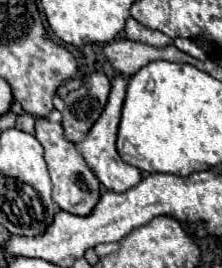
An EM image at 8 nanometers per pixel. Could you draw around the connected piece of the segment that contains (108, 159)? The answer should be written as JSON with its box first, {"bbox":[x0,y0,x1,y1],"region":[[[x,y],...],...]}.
{"bbox":[77,74,143,192],"region":[[[117,74],[113,78],[111,92],[109,92],[109,100],[107,100],[105,110],[101,112],[99,120],[91,126],[91,130],[85,136],[85,140],[81,140],[77,144],[77,148],[83,154],[83,158],[89,164],[89,168],[103,182],[103,186],[107,190],[113,190],[113,192],[127,192],[129,188],[137,186],[141,182],[141,178],[143,178],[141,176],[141,170],[135,168],[135,166],[129,166],[127,162],[123,162],[123,158],[119,156],[119,152],[115,148],[117,128],[119,128],[119,120],[121,120],[121,108],[123,108],[123,100],[125,100],[125,92],[127,92],[127,82],[129,82],[129,76],[123,76],[123,74]]]}

